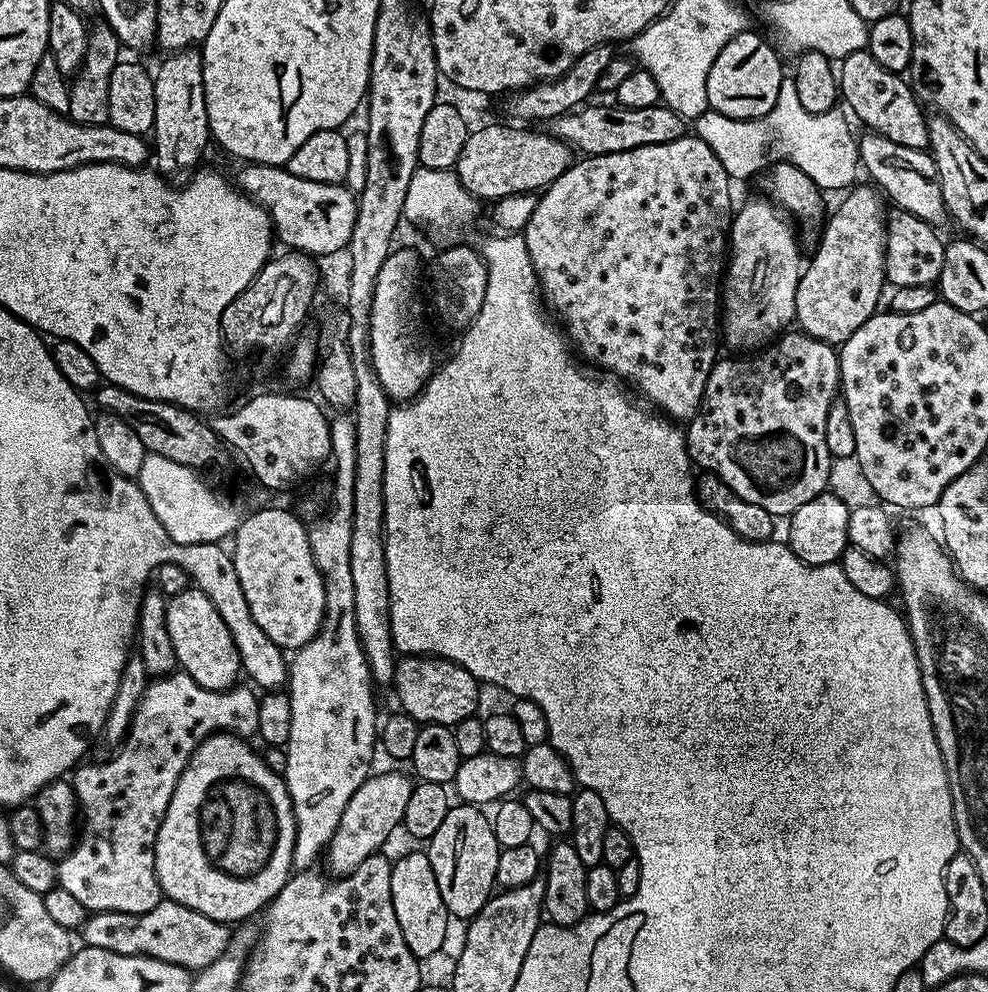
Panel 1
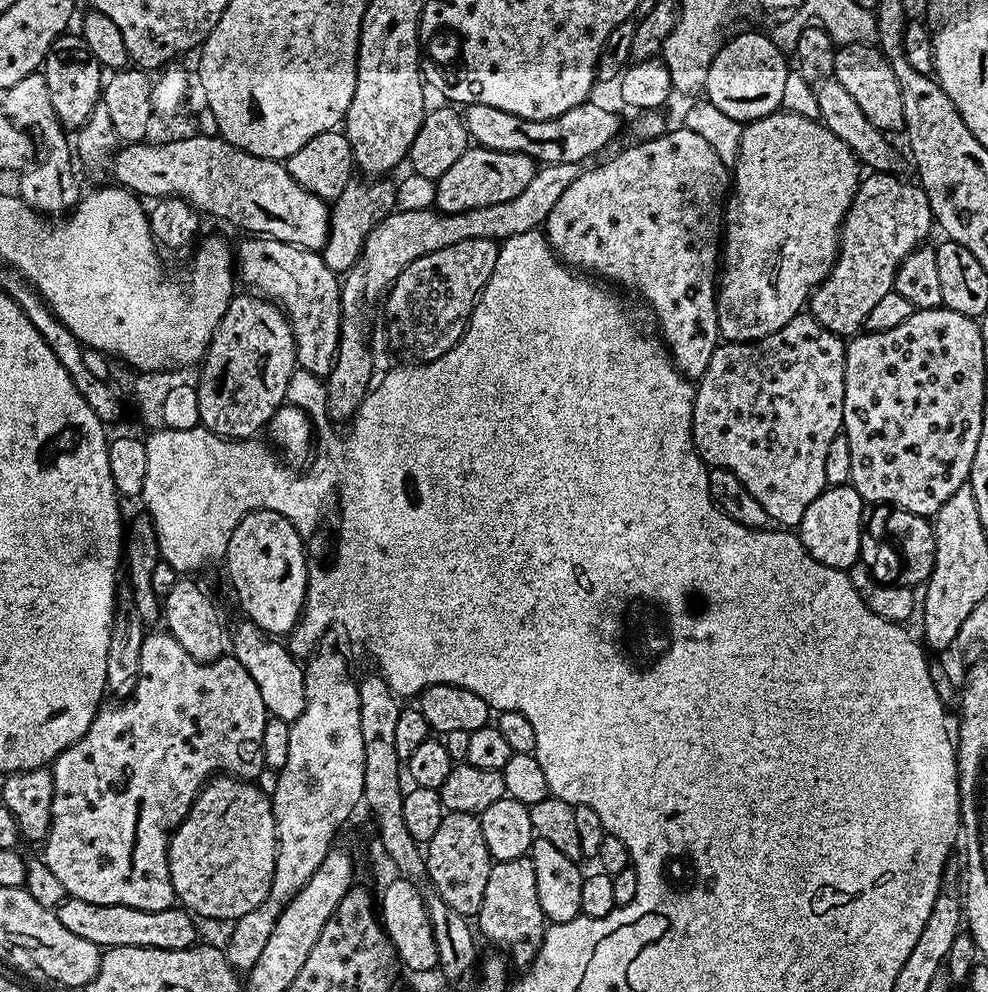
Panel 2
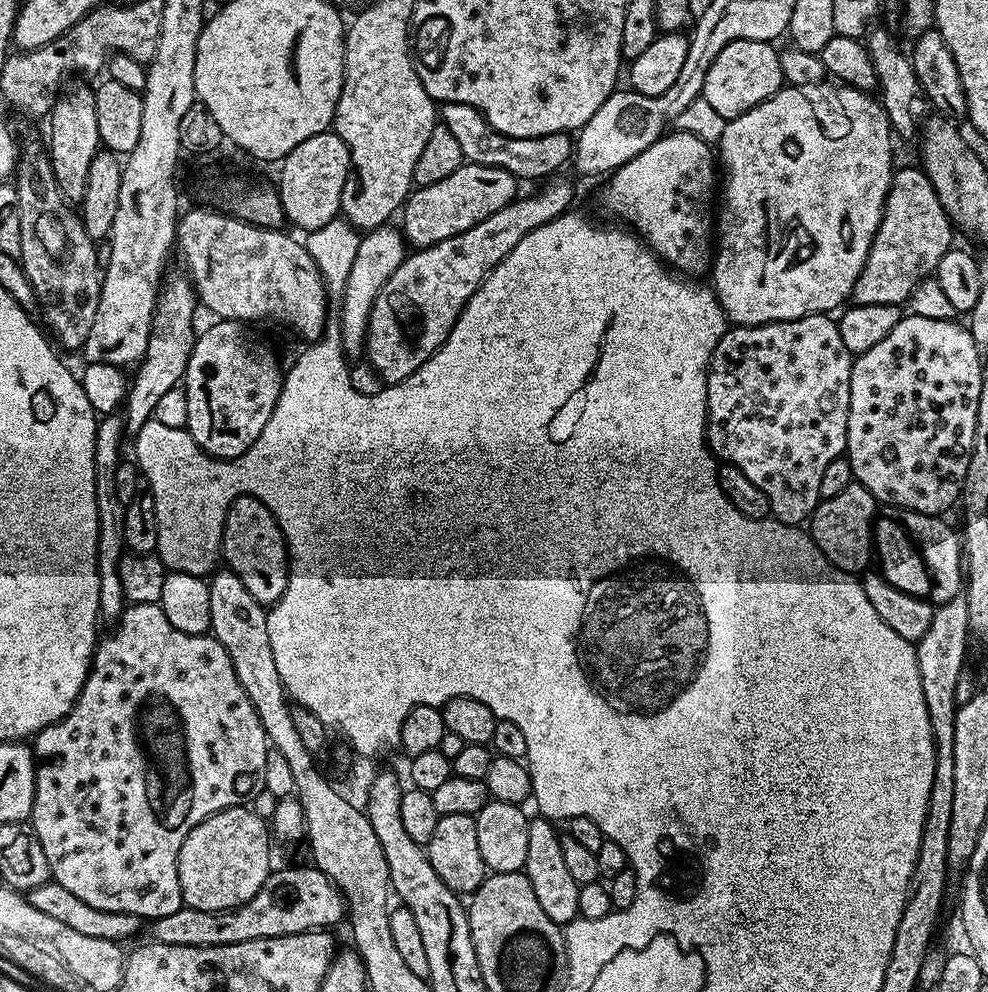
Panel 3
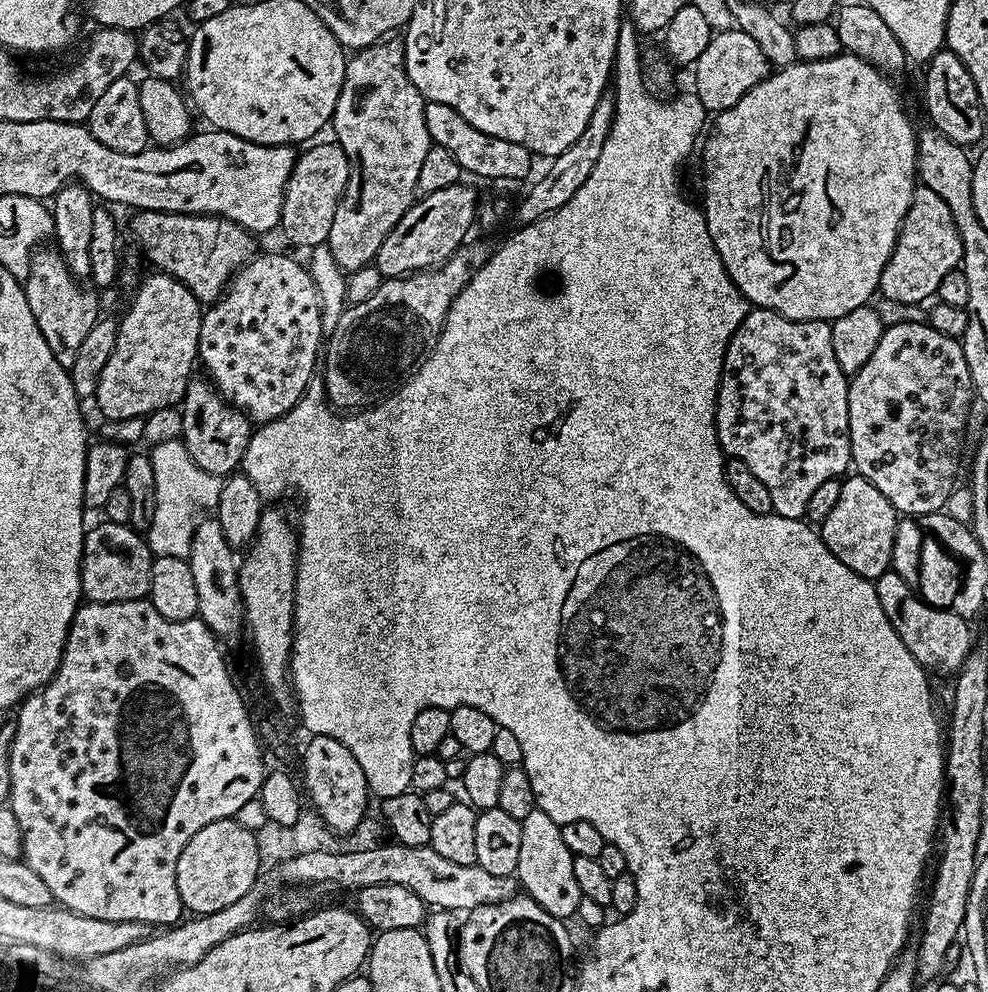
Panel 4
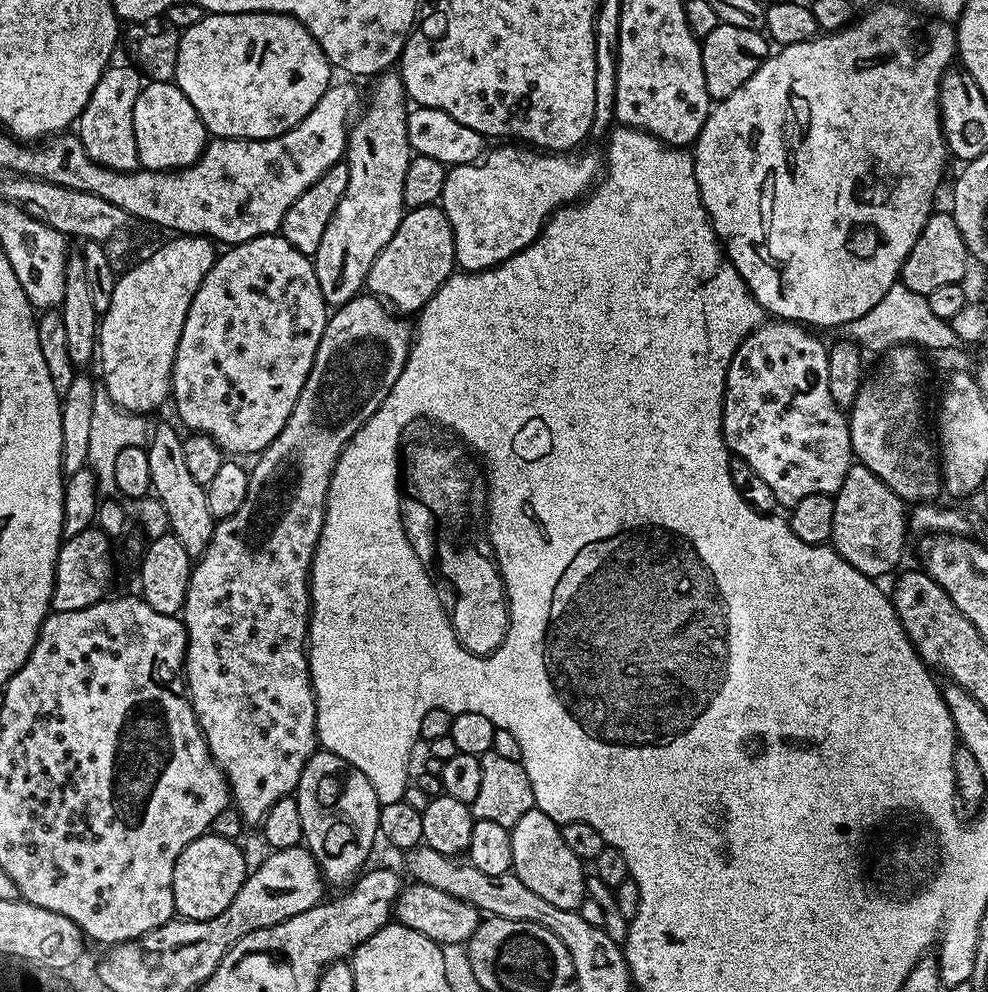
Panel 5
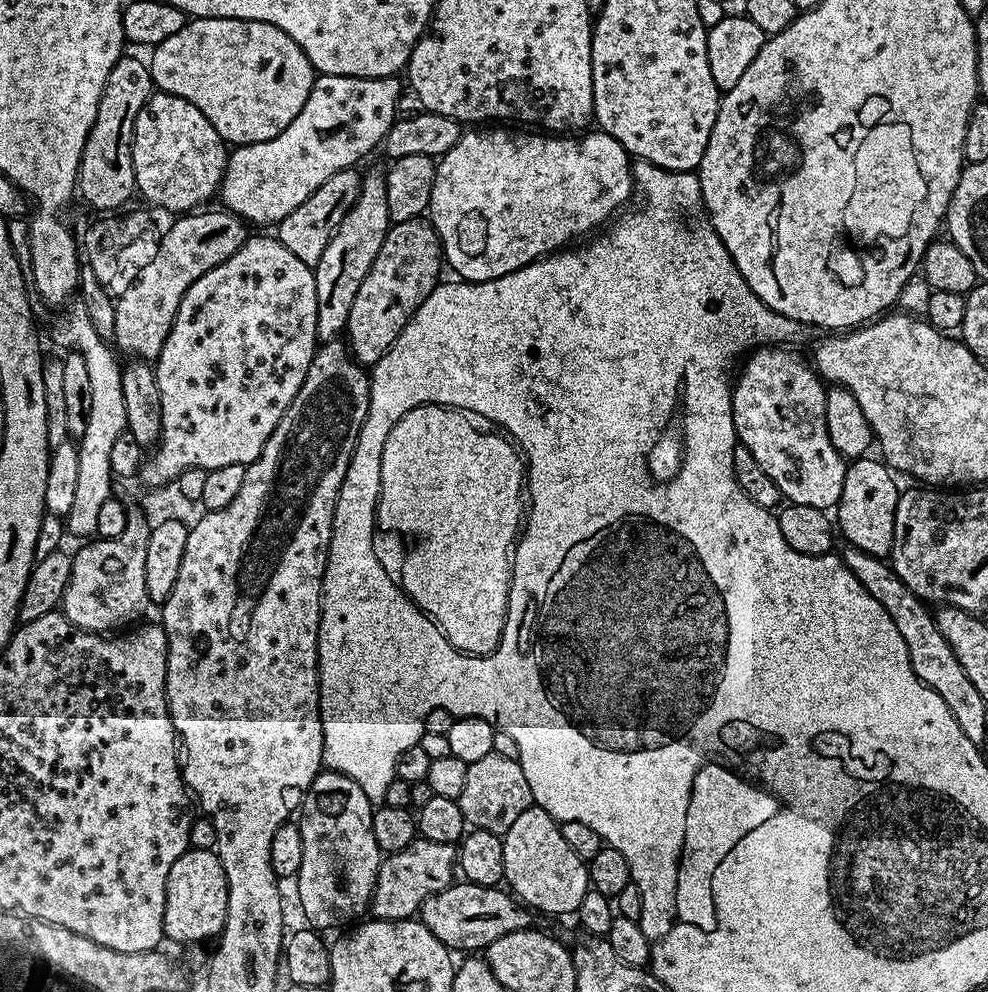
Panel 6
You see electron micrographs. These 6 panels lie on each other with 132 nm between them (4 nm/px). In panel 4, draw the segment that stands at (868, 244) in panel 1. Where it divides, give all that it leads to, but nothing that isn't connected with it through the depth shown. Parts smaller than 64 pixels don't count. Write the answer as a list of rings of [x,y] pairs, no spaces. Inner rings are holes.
[[[917,187],[910,210],[900,227],[896,249],[886,262],[886,270],[882,270],[879,295],[885,300],[923,305],[923,300],[931,301],[936,296],[942,278],[961,267],[963,258],[962,238],[958,238],[958,226],[954,226],[950,206],[946,206],[934,190]]]

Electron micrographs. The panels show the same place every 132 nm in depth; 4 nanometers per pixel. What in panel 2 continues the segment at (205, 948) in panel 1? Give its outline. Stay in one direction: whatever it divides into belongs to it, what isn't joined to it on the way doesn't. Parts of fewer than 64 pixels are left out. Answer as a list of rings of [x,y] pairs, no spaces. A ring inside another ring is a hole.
[[[66,898],[54,911],[58,922],[62,922],[66,930],[78,934],[78,938],[86,938],[86,942],[94,942],[102,950],[118,946],[178,950],[190,948],[198,940],[197,921],[193,913],[180,906],[166,910],[134,910],[130,906],[102,906],[91,904],[82,898]]]

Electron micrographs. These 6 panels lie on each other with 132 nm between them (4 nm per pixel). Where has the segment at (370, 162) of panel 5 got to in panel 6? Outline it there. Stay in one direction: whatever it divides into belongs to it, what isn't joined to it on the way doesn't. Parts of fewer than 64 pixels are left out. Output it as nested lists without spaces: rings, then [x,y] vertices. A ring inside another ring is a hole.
[[[379,171],[372,172],[361,179],[360,197],[356,199],[354,206],[350,206],[346,218],[342,218],[338,230],[330,238],[330,246],[326,246],[314,269],[318,290],[317,341],[337,339],[347,329],[350,306],[354,306],[358,286],[362,286],[362,278],[370,274],[370,266],[374,266],[374,258],[378,258],[378,250],[382,250],[382,242],[389,227],[386,182]]]

